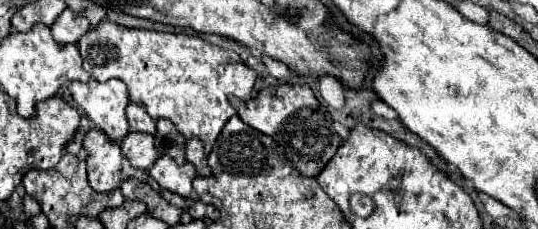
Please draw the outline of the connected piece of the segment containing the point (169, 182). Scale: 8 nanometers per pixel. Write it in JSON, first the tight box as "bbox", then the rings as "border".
{"bbox":[150,155,198,199],"border":[[[162,155],[150,169],[150,177],[160,185],[160,189],[168,189],[188,199],[198,199],[198,193],[192,189],[192,179],[196,177],[196,169],[190,163],[176,165],[174,159]]]}

